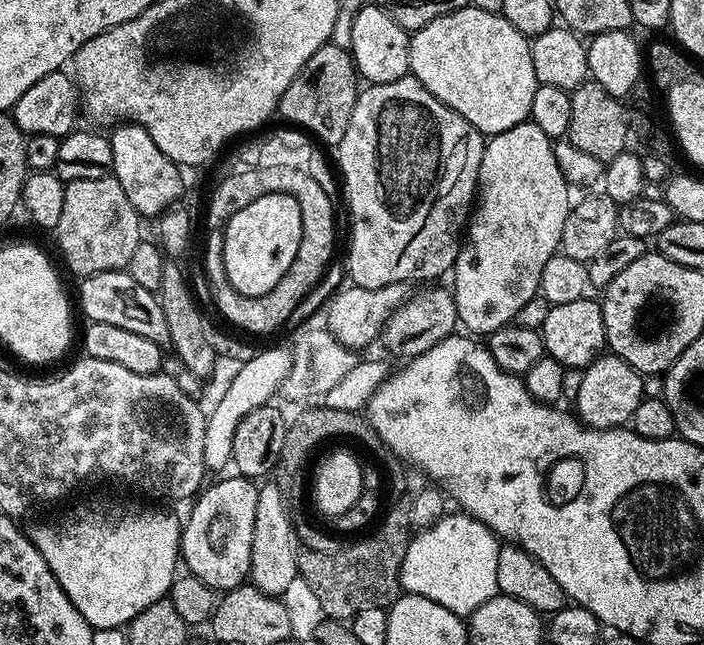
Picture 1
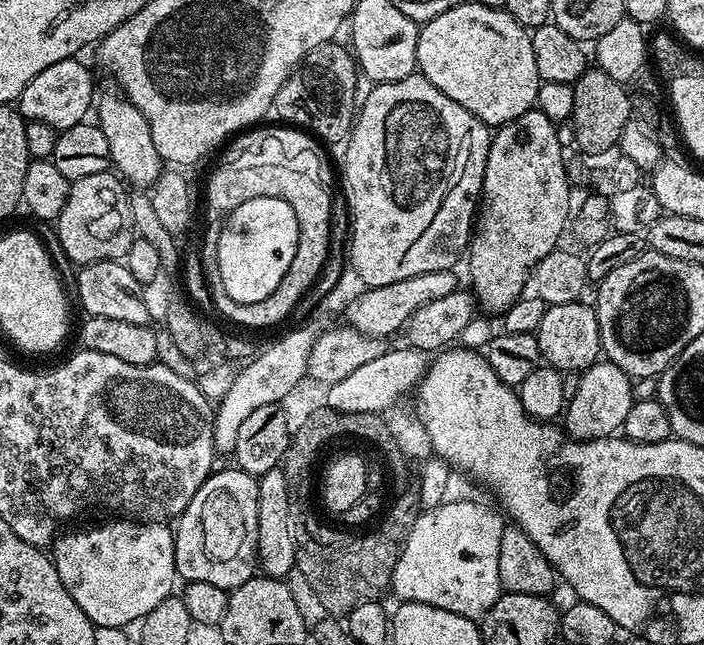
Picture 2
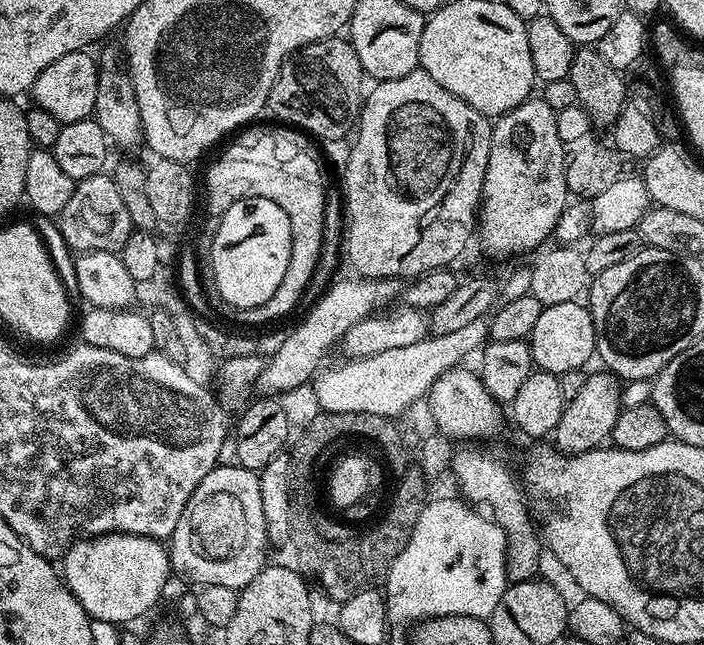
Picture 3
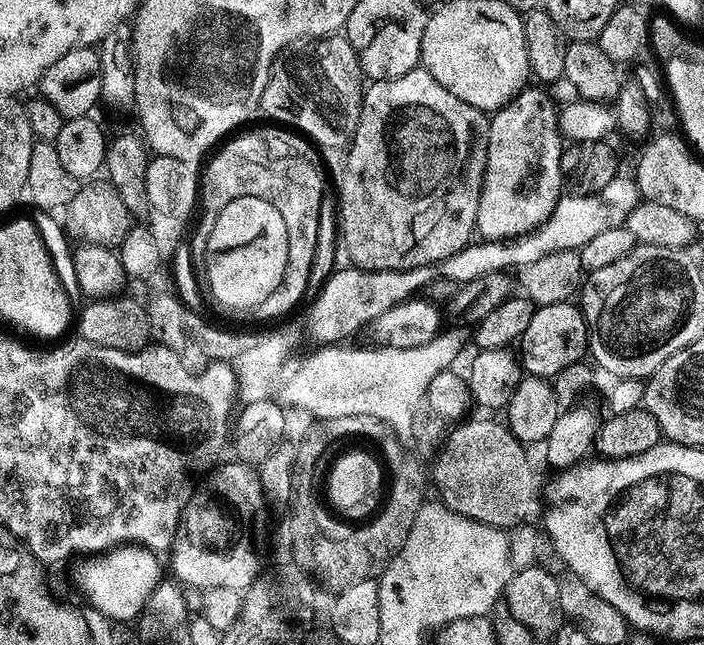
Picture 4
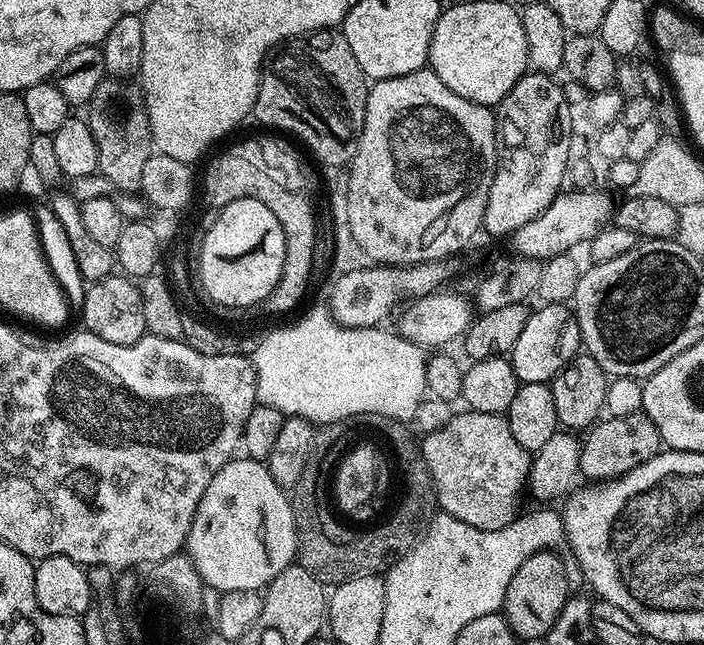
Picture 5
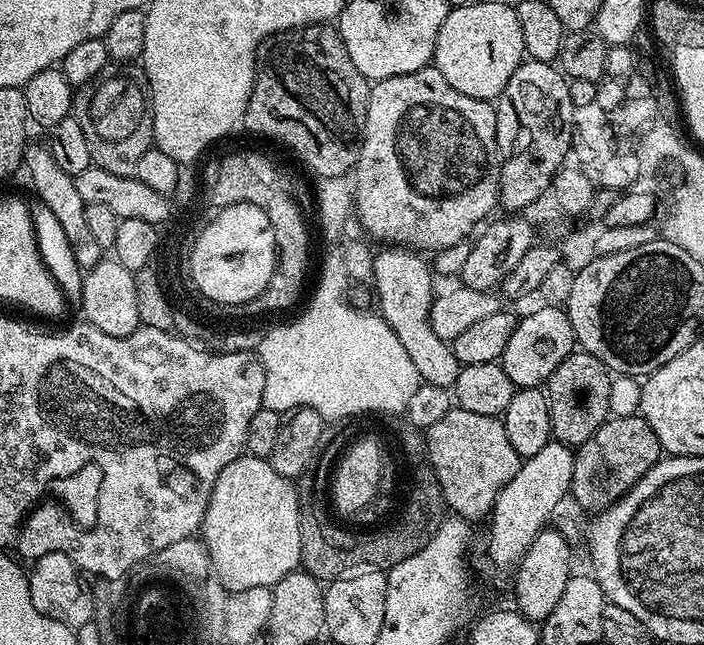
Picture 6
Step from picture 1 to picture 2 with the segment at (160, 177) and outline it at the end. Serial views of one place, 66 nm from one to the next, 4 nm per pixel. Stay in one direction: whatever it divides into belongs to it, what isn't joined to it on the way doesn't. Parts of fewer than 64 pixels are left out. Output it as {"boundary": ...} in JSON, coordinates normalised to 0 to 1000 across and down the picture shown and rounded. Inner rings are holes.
{"boundary":[[[158,135],[151,138],[143,149],[141,144],[134,161],[135,191],[141,192],[145,208],[151,208],[156,220],[158,259],[189,293],[214,293],[229,270],[230,250],[219,226],[219,208],[213,208],[213,189],[207,189],[202,171],[196,171],[196,164],[186,161],[169,135]]]}

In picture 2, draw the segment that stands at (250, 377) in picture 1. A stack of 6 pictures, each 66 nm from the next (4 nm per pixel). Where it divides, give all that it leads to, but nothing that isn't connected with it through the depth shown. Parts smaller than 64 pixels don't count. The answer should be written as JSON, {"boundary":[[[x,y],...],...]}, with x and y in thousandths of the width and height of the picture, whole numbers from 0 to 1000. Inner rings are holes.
{"boundary":[[[438,499],[412,513],[381,540],[372,540],[361,555],[351,560],[335,578],[330,598],[308,625],[303,645],[304,685],[311,705],[334,702],[339,662],[371,629],[398,626],[403,617],[433,588],[438,575],[440,543],[450,527],[455,509]]]}

